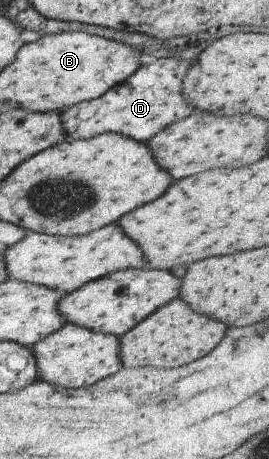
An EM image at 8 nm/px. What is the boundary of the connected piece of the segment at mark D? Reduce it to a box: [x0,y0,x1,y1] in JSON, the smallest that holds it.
[60,57,191,142]

